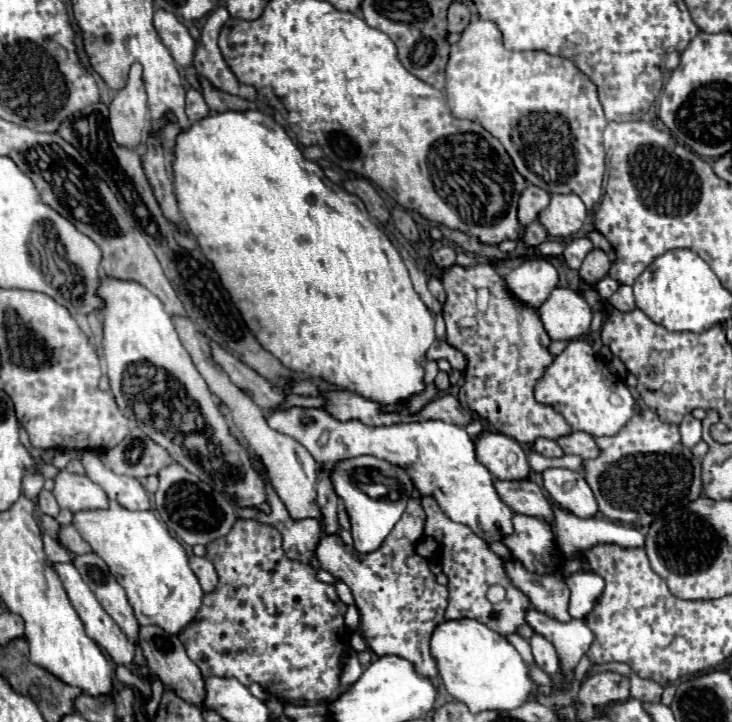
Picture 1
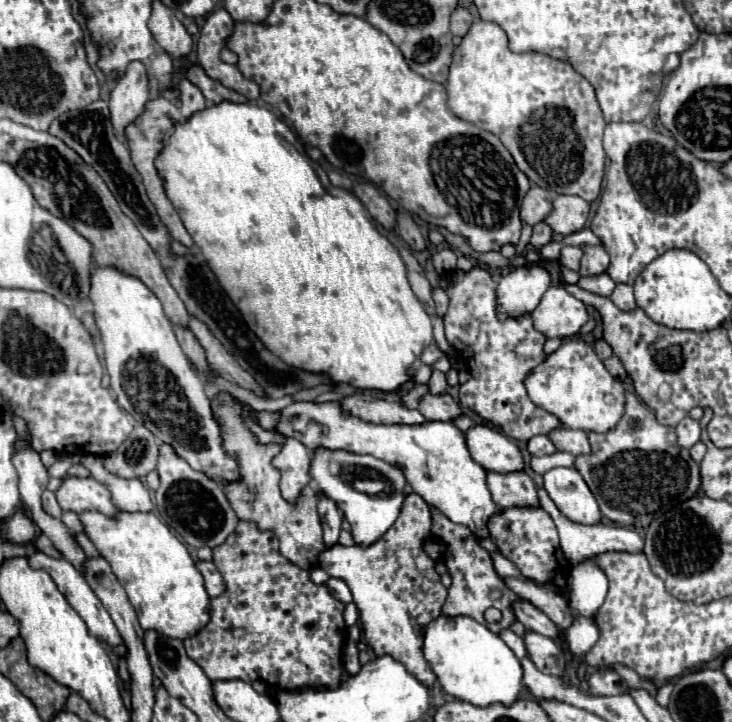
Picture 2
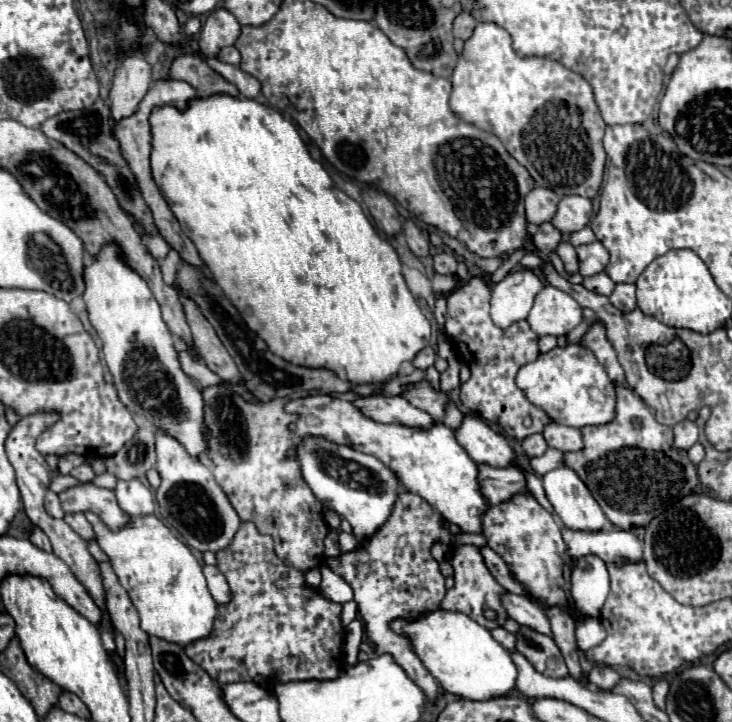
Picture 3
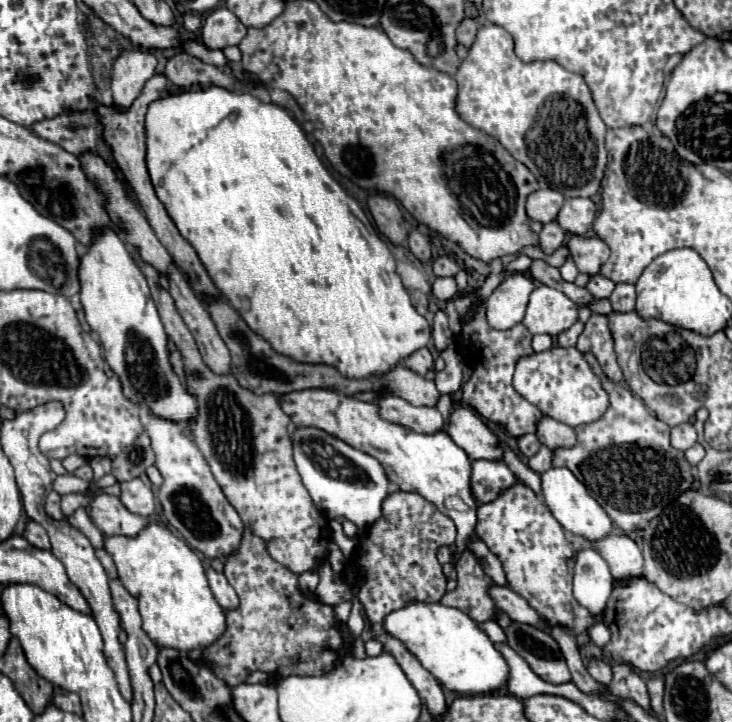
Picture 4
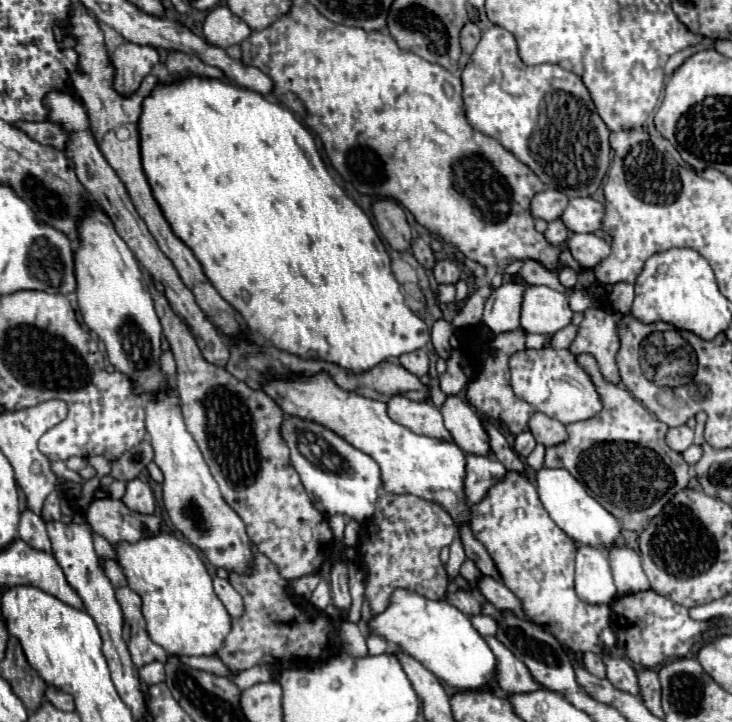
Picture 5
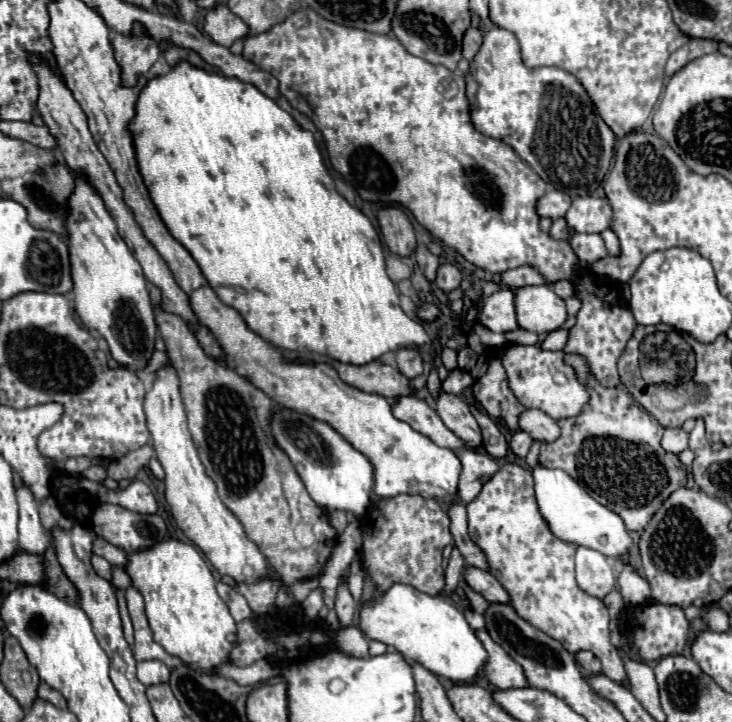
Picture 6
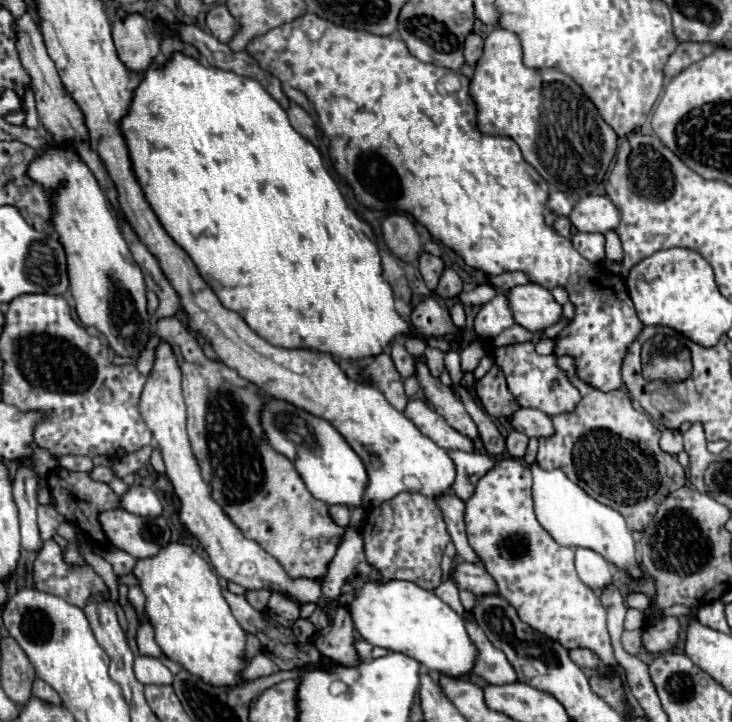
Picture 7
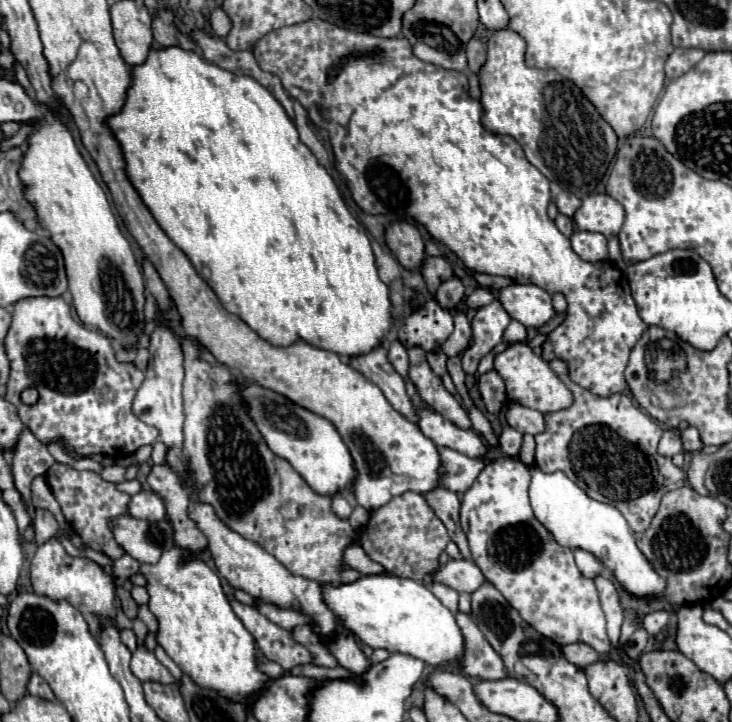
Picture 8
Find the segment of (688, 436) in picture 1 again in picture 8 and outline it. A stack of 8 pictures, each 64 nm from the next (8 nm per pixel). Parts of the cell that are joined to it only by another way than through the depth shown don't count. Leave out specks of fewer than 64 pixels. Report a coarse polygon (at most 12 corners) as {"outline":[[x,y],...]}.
{"outline":[[672,430],[662,434],[658,452],[674,456],[682,452],[682,440]]}

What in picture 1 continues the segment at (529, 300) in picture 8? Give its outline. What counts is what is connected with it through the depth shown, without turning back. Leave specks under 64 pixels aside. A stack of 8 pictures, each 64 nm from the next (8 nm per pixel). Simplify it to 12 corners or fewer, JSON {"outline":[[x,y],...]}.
{"outline":[[554,288],[538,308],[552,340],[588,332],[592,310],[572,288]]}

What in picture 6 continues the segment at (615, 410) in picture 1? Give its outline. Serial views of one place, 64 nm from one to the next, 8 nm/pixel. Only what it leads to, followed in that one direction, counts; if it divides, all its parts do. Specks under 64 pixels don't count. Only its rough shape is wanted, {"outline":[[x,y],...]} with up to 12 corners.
{"outline":[[508,346],[502,364],[520,404],[578,416],[588,392],[564,352]]}

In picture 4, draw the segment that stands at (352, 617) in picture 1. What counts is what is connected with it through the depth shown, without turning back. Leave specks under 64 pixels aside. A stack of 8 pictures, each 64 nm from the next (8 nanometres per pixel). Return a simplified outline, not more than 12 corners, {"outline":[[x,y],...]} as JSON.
{"outline":[[346,601],[333,606],[336,619],[346,623],[352,602]]}

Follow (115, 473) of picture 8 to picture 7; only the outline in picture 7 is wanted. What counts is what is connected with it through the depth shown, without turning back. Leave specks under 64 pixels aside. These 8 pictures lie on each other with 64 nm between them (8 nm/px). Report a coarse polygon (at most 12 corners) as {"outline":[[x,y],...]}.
{"outline":[[96,466],[90,472],[94,480],[110,482],[116,478],[112,468]]}

